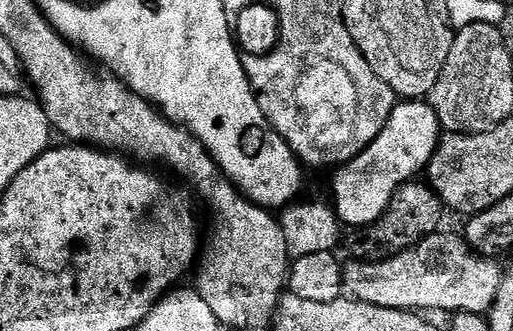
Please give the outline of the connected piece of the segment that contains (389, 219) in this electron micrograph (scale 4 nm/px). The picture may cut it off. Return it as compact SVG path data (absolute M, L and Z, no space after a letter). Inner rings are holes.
M412 183L404 185L404 195L395 195L390 205L386 209L386 214L379 221L375 221L369 228L362 227L350 237L351 258L359 261L378 261L388 260L390 257L397 256L414 246L418 246L425 237L439 232L443 228L442 213L444 206L439 197L432 199L432 190L429 184L424 183L424 191L431 193L422 193L420 201L412 201Z

